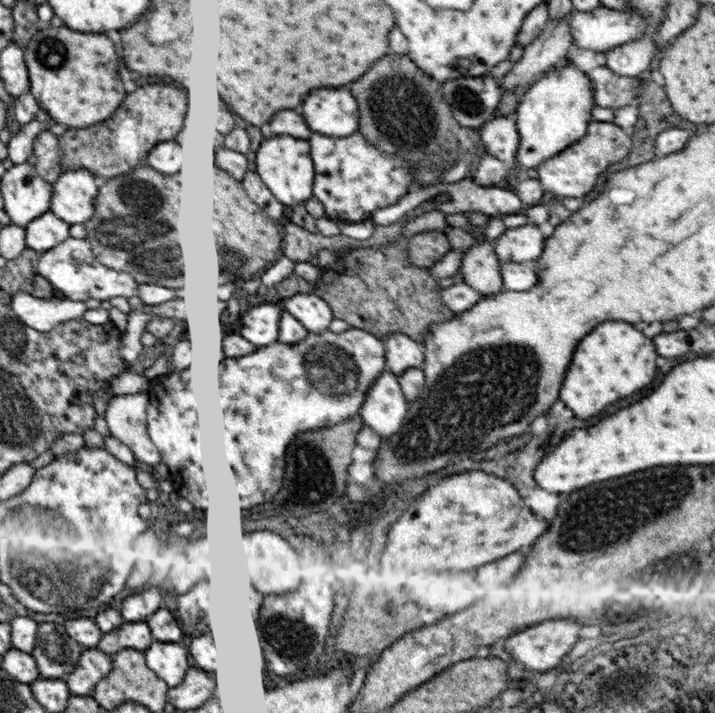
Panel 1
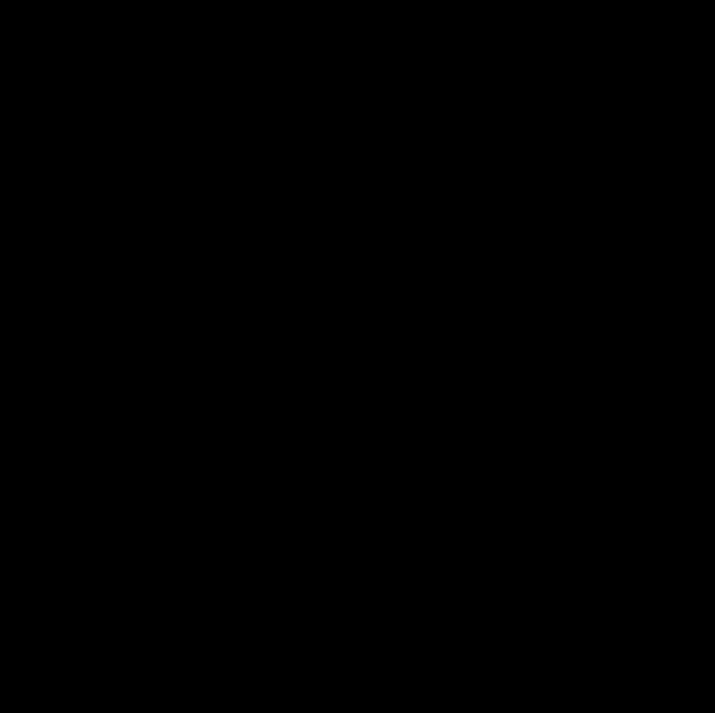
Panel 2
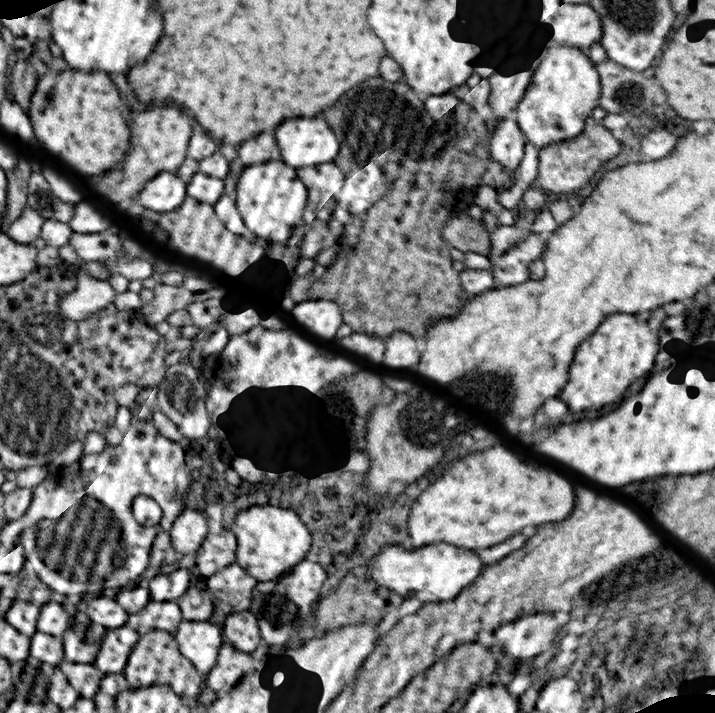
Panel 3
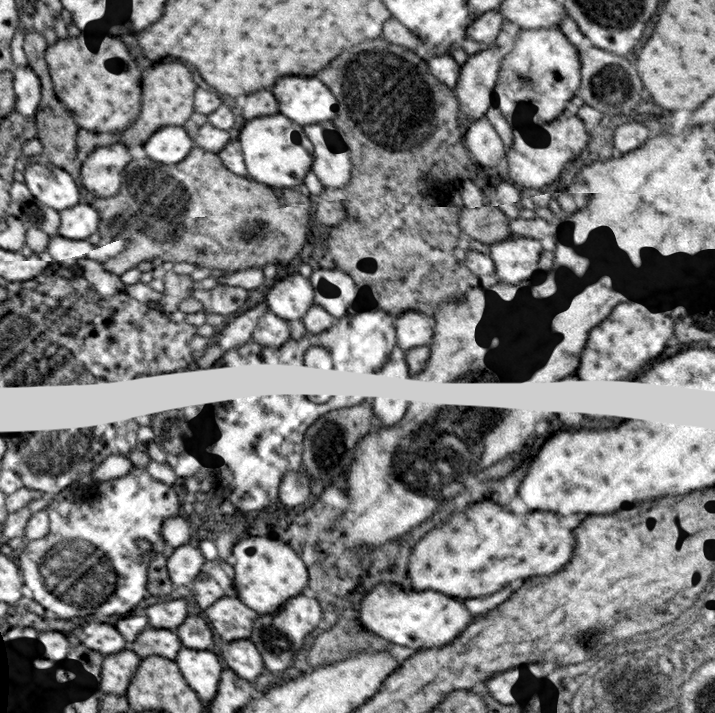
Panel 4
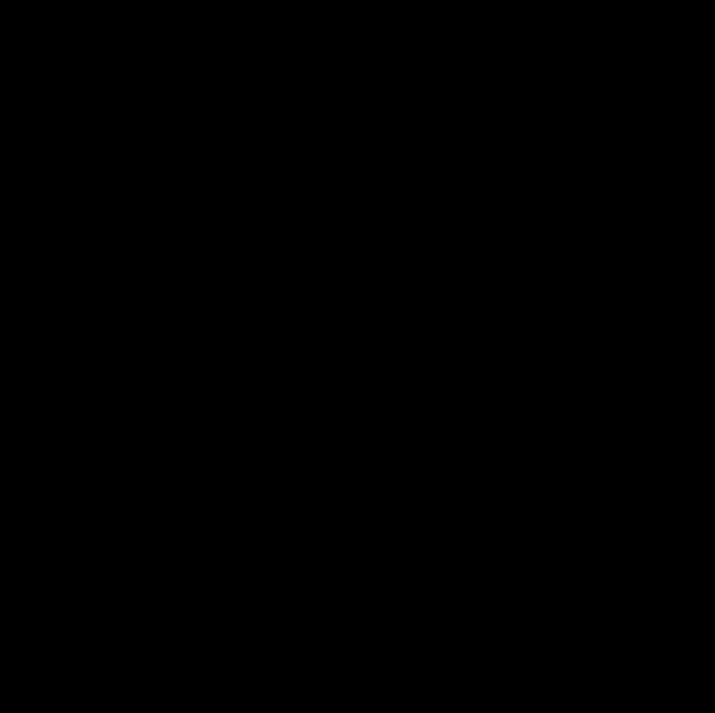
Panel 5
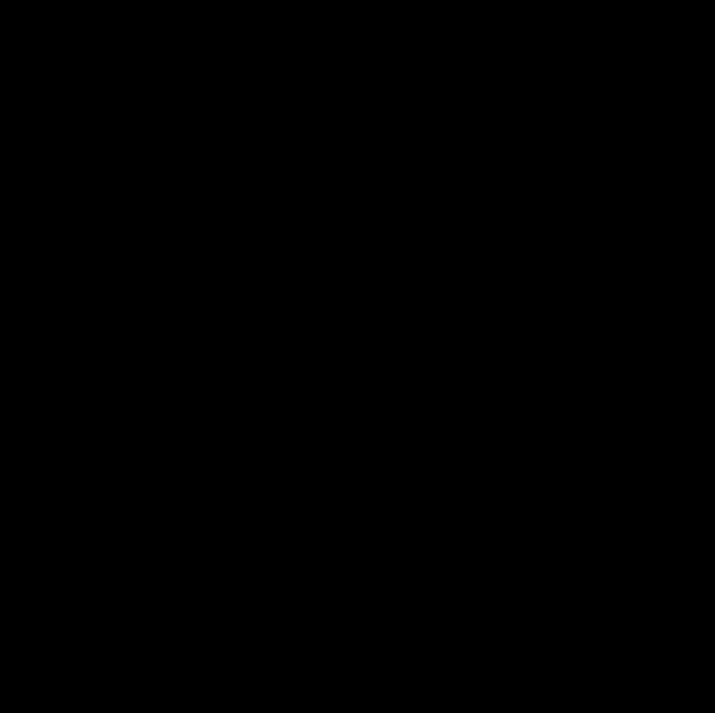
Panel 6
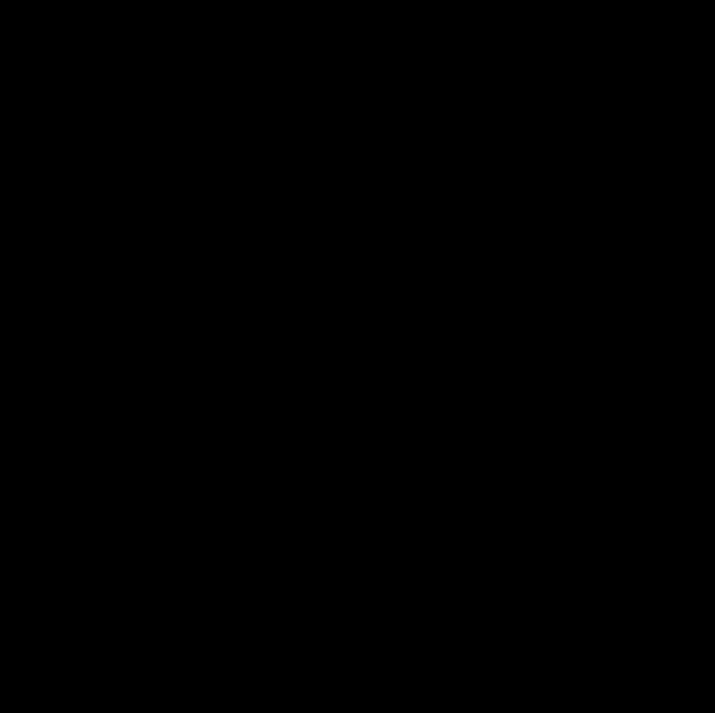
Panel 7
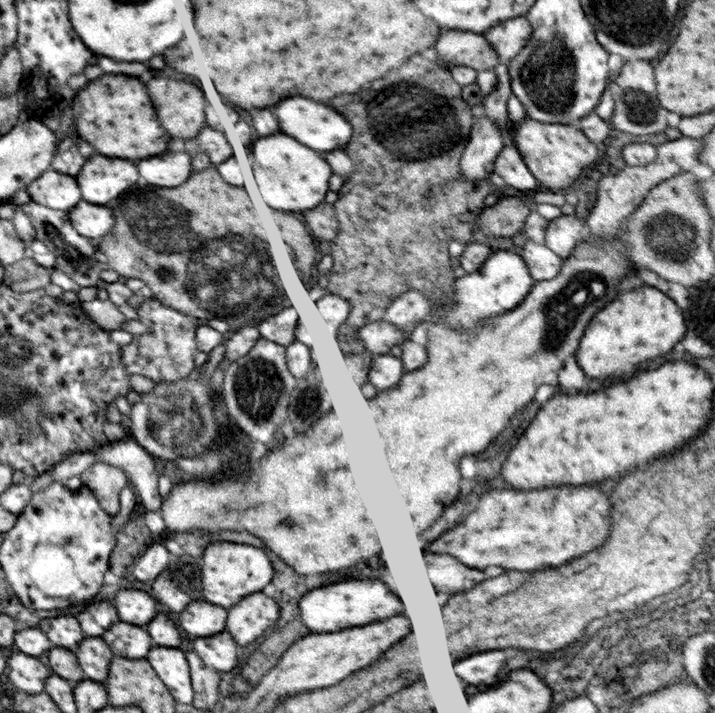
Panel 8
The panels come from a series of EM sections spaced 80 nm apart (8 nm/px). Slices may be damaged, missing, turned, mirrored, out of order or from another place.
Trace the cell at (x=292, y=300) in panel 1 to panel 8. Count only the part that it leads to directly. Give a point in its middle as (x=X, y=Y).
(x=331, y=312)

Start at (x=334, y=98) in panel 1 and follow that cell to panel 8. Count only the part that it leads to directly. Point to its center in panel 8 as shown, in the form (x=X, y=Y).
(x=322, y=129)

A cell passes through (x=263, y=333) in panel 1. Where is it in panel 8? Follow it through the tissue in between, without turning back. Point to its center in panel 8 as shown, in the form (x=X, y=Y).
(x=281, y=328)

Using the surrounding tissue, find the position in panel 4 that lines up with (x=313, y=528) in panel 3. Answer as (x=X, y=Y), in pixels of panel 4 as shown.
(x=308, y=561)

